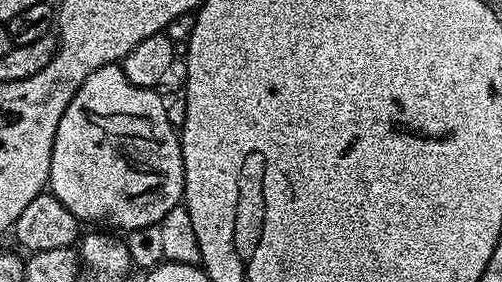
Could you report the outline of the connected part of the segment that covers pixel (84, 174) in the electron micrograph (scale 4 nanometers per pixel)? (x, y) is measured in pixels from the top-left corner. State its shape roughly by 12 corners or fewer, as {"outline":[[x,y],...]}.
{"outline":[[120,64],[59,119],[48,192],[93,227],[160,225],[185,196],[157,89]]}

